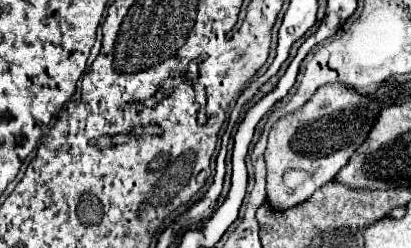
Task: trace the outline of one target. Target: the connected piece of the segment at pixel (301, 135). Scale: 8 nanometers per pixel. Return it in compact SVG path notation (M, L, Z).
M329 83L297 111L281 117L271 133L265 149L267 161L267 201L273 209L289 209L309 199L325 183L345 167L357 147L369 137L381 103L371 95L361 95L357 89L343 83Z

